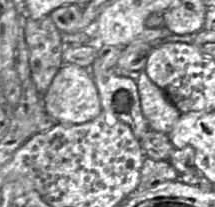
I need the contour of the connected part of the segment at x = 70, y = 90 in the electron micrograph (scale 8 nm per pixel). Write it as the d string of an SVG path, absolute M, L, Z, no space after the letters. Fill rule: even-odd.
M63 64L46 93L43 95L46 112L61 124L83 124L95 119L102 112L98 90L89 69L74 64Z

